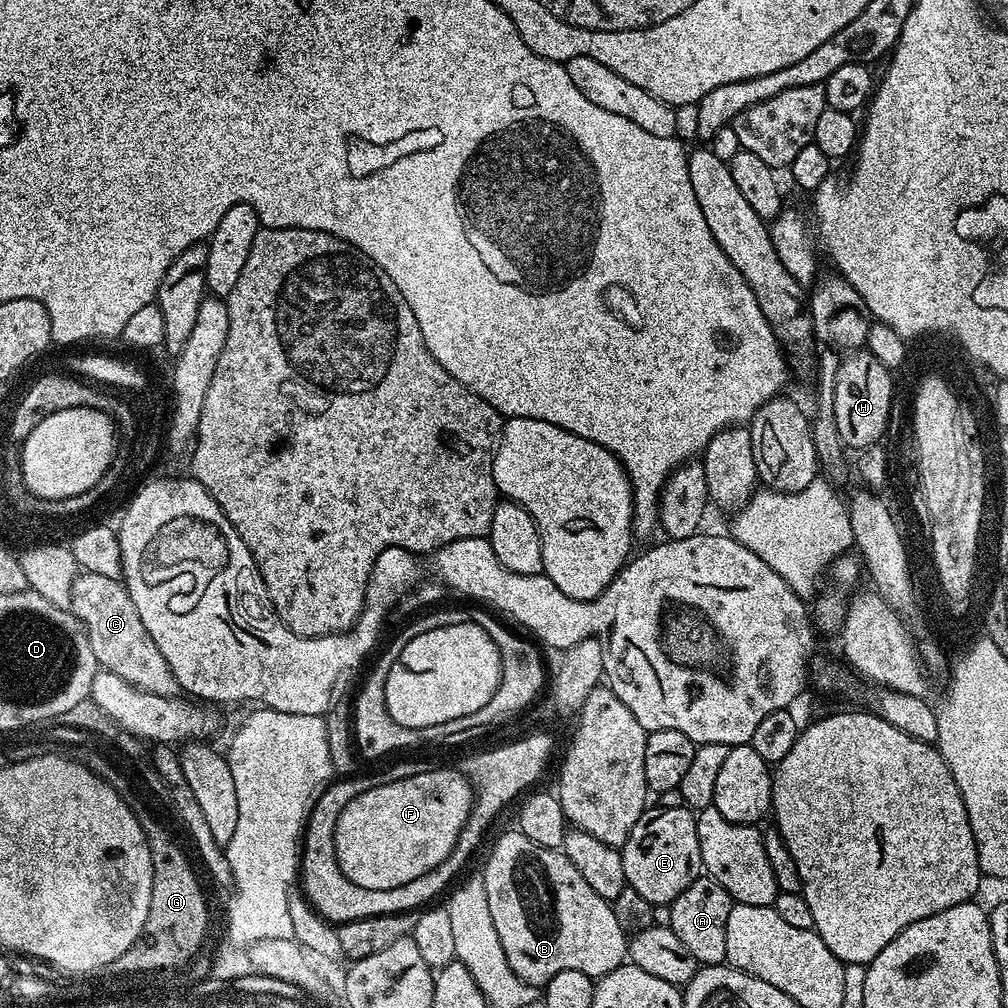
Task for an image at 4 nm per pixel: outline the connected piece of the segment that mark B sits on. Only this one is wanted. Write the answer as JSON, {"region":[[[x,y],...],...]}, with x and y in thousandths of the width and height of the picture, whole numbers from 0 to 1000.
{"region":[[[514,823],[500,825],[493,831],[478,868],[482,875],[482,892],[486,894],[486,912],[490,915],[490,923],[494,923],[502,954],[516,972],[529,978],[539,978],[550,970],[550,966],[558,966],[558,962],[577,962],[577,966],[594,970],[620,955],[624,930],[617,919],[613,919],[606,896],[598,893],[581,876],[581,871],[569,863],[559,844],[534,839]]]}

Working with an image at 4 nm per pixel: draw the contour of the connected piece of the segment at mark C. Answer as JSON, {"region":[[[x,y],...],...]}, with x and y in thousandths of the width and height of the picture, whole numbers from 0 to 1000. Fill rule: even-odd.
{"region":[[[82,566],[70,583],[69,605],[83,619],[98,662],[117,669],[139,686],[153,688],[157,691],[180,689],[181,684],[176,673],[146,628],[145,621],[141,620],[141,613],[119,575]]]}

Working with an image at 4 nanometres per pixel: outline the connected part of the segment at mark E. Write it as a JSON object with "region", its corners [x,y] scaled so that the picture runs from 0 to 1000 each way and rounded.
{"region":[[[682,800],[671,803],[647,801],[636,808],[629,823],[625,823],[618,841],[615,842],[619,871],[622,880],[633,883],[633,887],[637,887],[637,891],[641,891],[641,895],[648,898],[666,898],[667,893],[673,891],[673,887],[677,887],[677,883],[681,883],[681,879],[685,879],[685,875],[688,875],[696,868],[698,856],[696,855],[696,843],[692,839],[690,806]]]}

